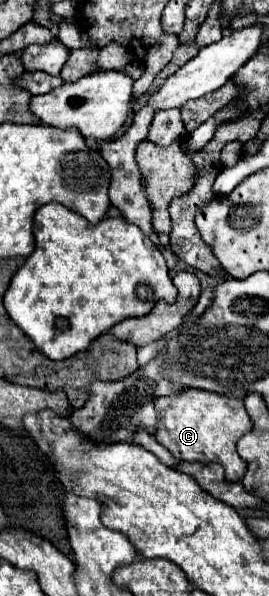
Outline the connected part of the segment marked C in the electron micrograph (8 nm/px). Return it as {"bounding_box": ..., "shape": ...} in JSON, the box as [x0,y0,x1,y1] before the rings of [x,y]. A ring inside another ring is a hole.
{"bounding_box":[155,389,253,481],"shape":[[[183,389],[177,395],[159,397],[155,401],[157,427],[155,439],[171,451],[179,461],[201,461],[221,463],[229,481],[241,481],[245,475],[245,461],[237,453],[237,441],[253,429],[253,423],[243,407],[241,399],[229,399],[211,391]]]}

